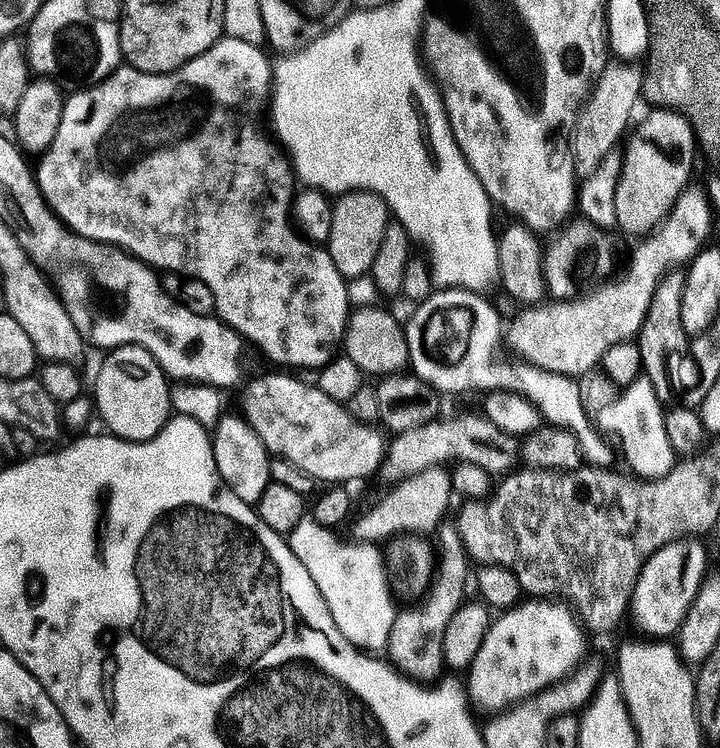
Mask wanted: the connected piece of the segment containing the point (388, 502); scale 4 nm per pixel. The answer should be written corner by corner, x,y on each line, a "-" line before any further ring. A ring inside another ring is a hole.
445,467
428,469
393,485
388,492
372,510
357,520
353,537
359,543
384,544
401,535
426,536
435,533
447,517
450,498
454,496
451,473

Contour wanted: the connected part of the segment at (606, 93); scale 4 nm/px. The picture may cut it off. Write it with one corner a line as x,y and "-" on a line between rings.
628,62
608,65
596,81
591,96
581,107
571,140
575,172
579,179
583,180
594,174
607,154
617,149
617,143
624,132
626,134
629,131
636,104
643,95
644,72
638,67
640,66

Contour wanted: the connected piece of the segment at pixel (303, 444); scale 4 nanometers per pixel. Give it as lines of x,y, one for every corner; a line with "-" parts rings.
296,374
280,375
284,376
249,379
239,393
241,394
239,411
254,430
254,434
264,443
268,453
293,464
310,479
321,485
324,483
324,486
348,486
351,480
364,480
367,476
375,477
385,458
385,433
379,427
356,421
339,399
330,397
315,383
307,384
306,381
299,380
296,377
299,375

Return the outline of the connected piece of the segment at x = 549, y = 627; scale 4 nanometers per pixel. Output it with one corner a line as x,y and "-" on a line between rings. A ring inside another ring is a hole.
532,598
511,611
497,615
491,621
491,628
486,634
485,641
482,642
482,648
478,651
477,657
472,662
472,667
466,672
468,677
466,687
471,707
477,713
503,712
514,704
521,704
523,700
529,700
531,696
538,695
545,688
551,688
553,684
567,680
585,663
589,655
587,638
589,639
575,611
563,602

